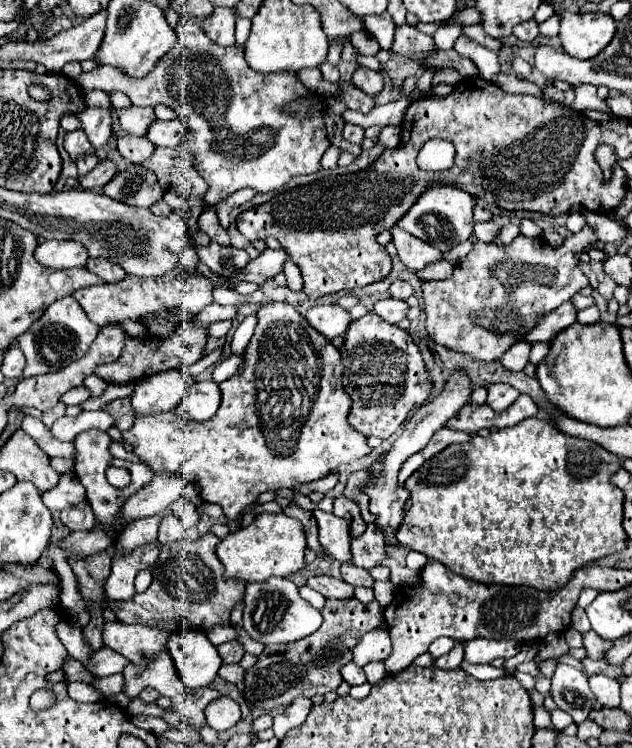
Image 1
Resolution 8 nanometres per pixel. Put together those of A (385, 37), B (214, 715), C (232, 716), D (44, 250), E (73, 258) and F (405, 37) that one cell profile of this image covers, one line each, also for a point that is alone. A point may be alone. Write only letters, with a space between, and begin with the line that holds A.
A
B C
D E
F

